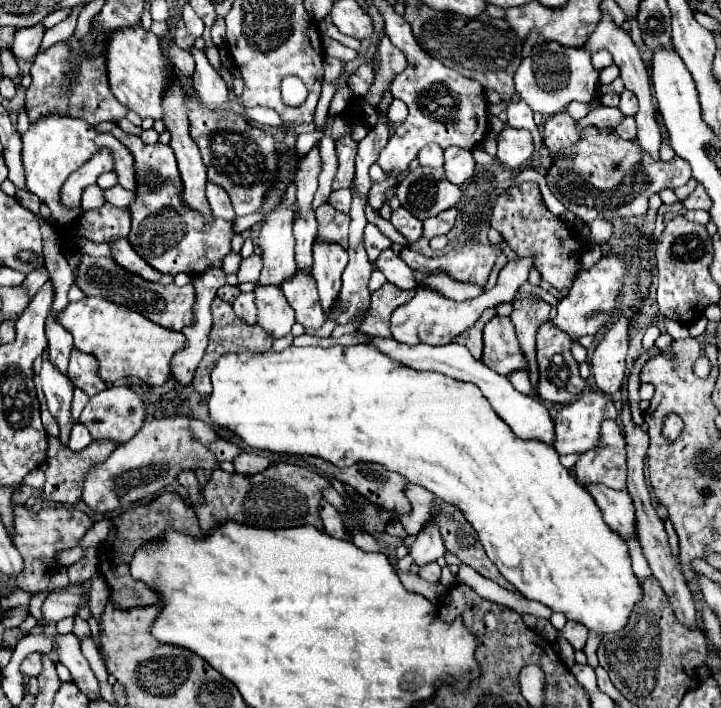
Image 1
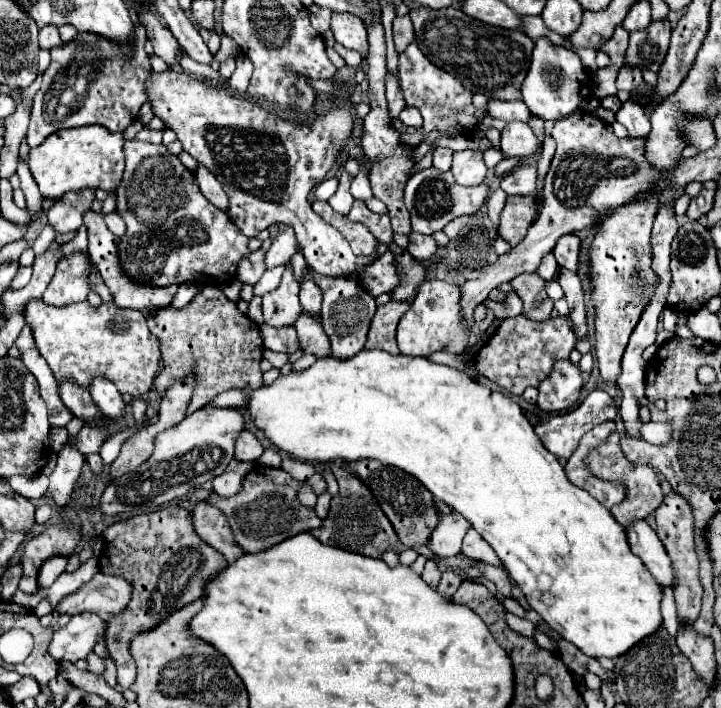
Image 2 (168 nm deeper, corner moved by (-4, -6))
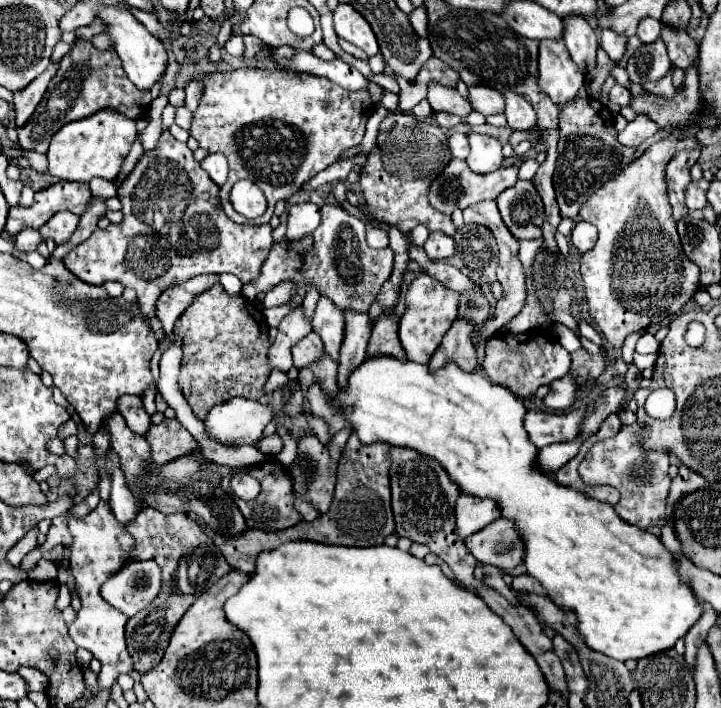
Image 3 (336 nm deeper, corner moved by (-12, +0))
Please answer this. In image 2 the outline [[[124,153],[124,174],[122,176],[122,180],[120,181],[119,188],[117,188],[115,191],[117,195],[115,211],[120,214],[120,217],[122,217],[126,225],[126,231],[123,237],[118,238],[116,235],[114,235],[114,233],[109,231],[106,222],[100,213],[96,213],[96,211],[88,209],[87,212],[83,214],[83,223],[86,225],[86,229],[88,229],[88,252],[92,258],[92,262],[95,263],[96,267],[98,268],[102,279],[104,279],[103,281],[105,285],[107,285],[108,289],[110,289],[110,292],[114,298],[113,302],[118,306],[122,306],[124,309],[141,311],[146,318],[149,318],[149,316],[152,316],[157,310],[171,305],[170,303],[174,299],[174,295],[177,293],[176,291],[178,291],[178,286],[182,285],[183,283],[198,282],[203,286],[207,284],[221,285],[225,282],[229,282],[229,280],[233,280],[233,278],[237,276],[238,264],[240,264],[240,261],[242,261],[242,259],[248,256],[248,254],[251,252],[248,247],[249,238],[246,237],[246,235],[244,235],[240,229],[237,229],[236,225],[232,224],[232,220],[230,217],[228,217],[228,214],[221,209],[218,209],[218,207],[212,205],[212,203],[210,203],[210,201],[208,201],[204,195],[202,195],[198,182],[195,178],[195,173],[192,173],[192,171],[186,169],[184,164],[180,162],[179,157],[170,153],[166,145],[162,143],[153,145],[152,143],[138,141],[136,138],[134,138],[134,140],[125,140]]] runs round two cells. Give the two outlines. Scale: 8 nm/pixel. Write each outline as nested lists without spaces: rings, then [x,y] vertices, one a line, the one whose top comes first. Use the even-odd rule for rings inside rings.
[[[125,140],[125,169],[116,189],[116,212],[120,214],[126,231],[119,237],[119,262],[124,273],[139,285],[168,287],[183,283],[221,285],[237,276],[240,261],[250,254],[248,237],[244,235],[221,209],[212,205],[200,192],[195,173],[184,167],[178,156],[168,151],[166,145]]]
[[[88,209],[83,214],[83,223],[88,229],[88,252],[92,258],[92,262],[95,263],[102,279],[104,279],[105,285],[110,289],[113,295],[113,302],[118,306],[122,306],[124,309],[134,309],[141,311],[146,318],[152,316],[154,312],[162,308],[168,307],[171,301],[178,291],[177,285],[170,285],[168,287],[151,287],[151,285],[139,285],[139,282],[132,281],[124,273],[123,268],[119,262],[119,238],[109,231],[103,216],[92,209]]]

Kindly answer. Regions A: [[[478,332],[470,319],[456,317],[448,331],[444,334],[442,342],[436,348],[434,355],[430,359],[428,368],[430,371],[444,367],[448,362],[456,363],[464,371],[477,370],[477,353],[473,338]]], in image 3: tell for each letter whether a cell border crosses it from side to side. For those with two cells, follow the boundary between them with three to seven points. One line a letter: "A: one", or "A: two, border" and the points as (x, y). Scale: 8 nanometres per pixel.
A: one

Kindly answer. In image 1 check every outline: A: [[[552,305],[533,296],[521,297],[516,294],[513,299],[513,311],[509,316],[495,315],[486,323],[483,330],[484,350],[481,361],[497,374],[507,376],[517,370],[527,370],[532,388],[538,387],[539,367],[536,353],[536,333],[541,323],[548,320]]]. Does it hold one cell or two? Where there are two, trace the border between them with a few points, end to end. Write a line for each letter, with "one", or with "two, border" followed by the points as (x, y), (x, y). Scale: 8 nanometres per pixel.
A: two, border (509, 316), (514, 327), (517, 343), (526, 359), (527, 369)

